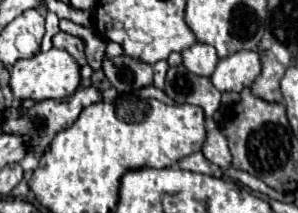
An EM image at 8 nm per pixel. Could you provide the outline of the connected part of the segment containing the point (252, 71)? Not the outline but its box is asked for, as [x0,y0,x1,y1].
[212,50,260,92]

